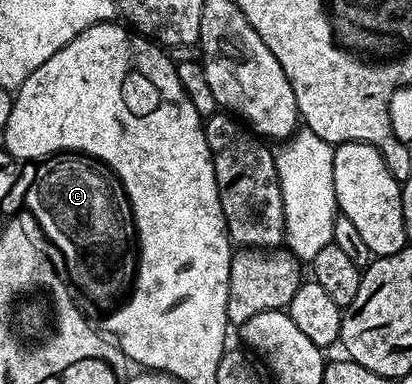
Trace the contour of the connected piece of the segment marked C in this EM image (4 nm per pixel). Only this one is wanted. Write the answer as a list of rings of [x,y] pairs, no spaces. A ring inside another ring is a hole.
[[[51,147],[51,151],[43,151],[33,160],[35,172],[31,175],[31,184],[27,187],[27,211],[30,222],[36,228],[41,227],[44,237],[48,240],[46,246],[53,252],[55,271],[65,280],[75,304],[82,309],[84,315],[93,321],[93,326],[101,335],[111,336],[111,319],[119,315],[119,311],[127,311],[131,307],[131,299],[135,299],[135,291],[139,291],[139,275],[143,275],[143,227],[139,227],[139,211],[135,211],[135,199],[131,199],[131,187],[127,187],[127,179],[123,179],[123,171],[111,163],[111,159],[103,159],[99,151],[87,151],[87,147]]]

